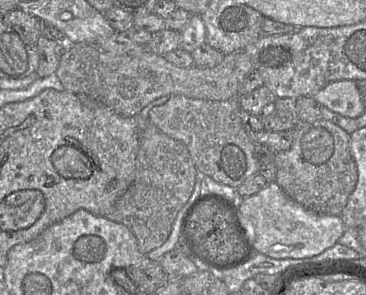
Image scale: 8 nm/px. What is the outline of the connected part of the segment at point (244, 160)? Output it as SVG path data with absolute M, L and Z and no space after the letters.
M175 95L164 104L153 107L148 121L186 146L197 171L219 183L238 188L260 168L255 157L255 143L242 124L240 110L239 98L215 101Z

